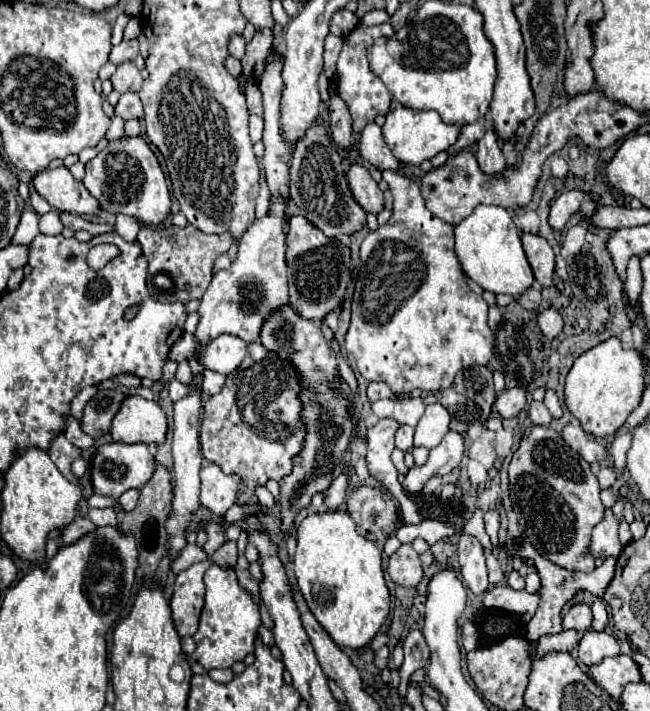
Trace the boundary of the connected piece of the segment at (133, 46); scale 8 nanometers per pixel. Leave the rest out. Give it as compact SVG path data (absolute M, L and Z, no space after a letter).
M128 40L128 42L120 42L118 46L112 46L110 62L122 64L122 62L134 60L136 56L138 56L138 42L136 40Z

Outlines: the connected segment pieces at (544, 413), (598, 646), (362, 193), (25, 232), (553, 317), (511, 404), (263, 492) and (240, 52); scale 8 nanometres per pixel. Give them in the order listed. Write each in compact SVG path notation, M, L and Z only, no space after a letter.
M532 402L528 408L528 418L532 420L532 424L540 424L540 426L548 426L552 420L544 402Z
M588 630L578 646L578 662L590 668L594 664L600 664L608 656L616 656L618 652L620 646L612 634Z
M350 164L346 176L348 176L348 182L350 182L350 188L352 188L352 194L354 194L356 202L366 212L378 214L378 212L384 210L382 190L374 182L374 178L370 176L366 166L362 166L362 164Z
M26 210L20 218L12 244L30 244L36 236L38 236L38 214L34 210Z
M548 308L538 314L538 326L544 332L544 336L552 340L562 332L562 316L556 310Z
M516 386L512 390L504 390L496 400L496 412L502 418L514 418L526 406L526 390Z
M258 486L256 490L254 490L254 494L256 494L256 498L258 498L258 504L260 506L266 506L266 508L272 508L274 504L276 504L276 500L274 500L274 496L266 490L266 486Z
M234 36L232 40L230 40L230 44L228 44L228 50L230 50L230 54L234 56L234 58L242 58L244 56L244 46L246 46L246 42L244 42L244 38L242 36Z

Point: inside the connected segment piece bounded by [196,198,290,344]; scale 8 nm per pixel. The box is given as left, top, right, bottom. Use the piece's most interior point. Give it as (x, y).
(236, 301)

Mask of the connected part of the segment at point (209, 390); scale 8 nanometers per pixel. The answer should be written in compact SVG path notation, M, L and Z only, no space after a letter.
M206 370L206 372L204 372L204 384L202 384L204 396L214 396L214 394L218 394L218 392L222 390L224 382L226 382L226 376L224 376L224 374Z

